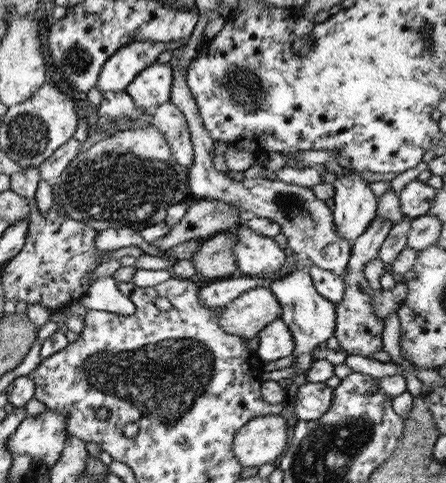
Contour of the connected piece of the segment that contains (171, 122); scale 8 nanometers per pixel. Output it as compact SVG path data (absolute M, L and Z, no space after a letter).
M170 100L153 111L153 118L152 124L164 134L172 150L172 158L180 167L190 170L194 160L194 149L182 111Z

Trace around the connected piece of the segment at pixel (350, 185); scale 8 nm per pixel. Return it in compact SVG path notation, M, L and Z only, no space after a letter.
M345 170L337 177L332 182L333 221L338 227L337 233L353 244L376 218L378 199L370 189L370 184L360 178L360 173Z

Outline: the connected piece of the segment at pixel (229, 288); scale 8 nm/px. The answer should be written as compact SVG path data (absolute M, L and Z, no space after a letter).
M243 275L240 278L226 277L210 281L207 287L199 290L199 297L205 307L224 307L247 290L267 286L269 282L269 278L250 275Z

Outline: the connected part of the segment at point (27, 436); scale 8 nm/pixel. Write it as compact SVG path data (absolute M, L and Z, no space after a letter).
M46 410L37 417L29 417L22 421L7 438L5 446L12 457L25 454L52 466L62 459L68 437L66 413Z

